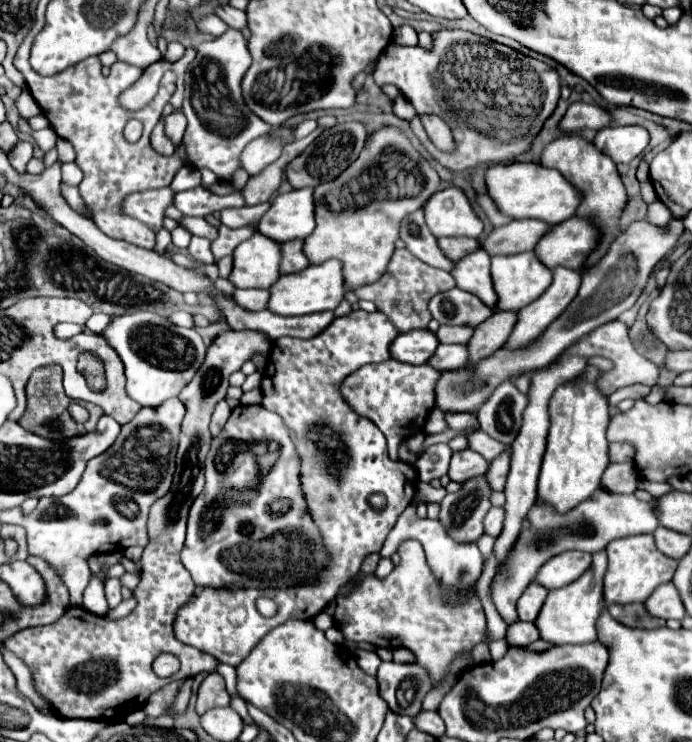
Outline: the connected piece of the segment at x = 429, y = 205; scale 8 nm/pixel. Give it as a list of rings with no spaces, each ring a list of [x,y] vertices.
[[[450,186],[446,190],[436,192],[424,206],[426,224],[436,234],[442,236],[468,236],[480,238],[484,224],[476,216],[468,196],[464,190]]]

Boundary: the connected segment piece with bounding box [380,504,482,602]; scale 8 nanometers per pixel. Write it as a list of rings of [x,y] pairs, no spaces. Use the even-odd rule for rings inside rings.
[[[410,504],[398,518],[396,526],[392,528],[392,532],[386,536],[386,542],[380,550],[380,556],[382,558],[390,558],[398,544],[404,540],[404,538],[416,538],[418,542],[422,542],[424,546],[424,552],[426,552],[426,562],[434,574],[434,578],[450,592],[456,596],[458,602],[464,602],[470,594],[470,590],[476,586],[480,574],[482,574],[482,554],[478,550],[478,546],[472,542],[472,544],[458,544],[458,542],[452,542],[452,538],[448,538],[448,534],[444,534],[444,528],[440,526],[438,520],[432,520],[430,518],[418,518],[416,512],[414,512],[414,504]]]

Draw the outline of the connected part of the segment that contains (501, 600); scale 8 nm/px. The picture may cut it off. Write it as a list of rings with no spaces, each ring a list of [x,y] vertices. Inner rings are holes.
[[[604,488],[596,490],[592,498],[582,502],[578,508],[570,510],[570,514],[556,514],[548,506],[534,504],[534,508],[528,512],[528,520],[532,524],[530,532],[520,534],[520,542],[516,542],[516,550],[508,556],[508,562],[498,570],[492,582],[492,600],[496,602],[500,616],[508,624],[518,620],[516,600],[526,590],[526,586],[536,578],[540,566],[548,562],[552,556],[566,550],[582,550],[582,552],[596,554],[604,550],[610,540],[628,534],[646,534],[658,528],[654,508],[648,502],[638,500],[634,494],[622,496],[622,494],[606,492]]]

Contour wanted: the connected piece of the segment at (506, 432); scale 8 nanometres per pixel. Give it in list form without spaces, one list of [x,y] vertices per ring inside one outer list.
[[[512,382],[498,386],[488,402],[478,410],[480,428],[498,442],[512,444],[522,426],[522,412],[528,404],[526,394],[518,392]]]

